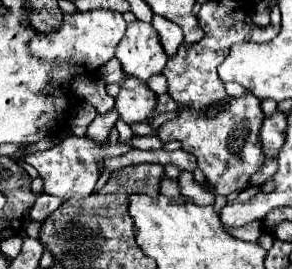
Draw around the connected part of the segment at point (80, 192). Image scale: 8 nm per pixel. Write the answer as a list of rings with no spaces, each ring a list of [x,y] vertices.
[[[67,136],[65,140],[55,144],[51,150],[23,156],[23,160],[37,168],[39,176],[43,178],[43,192],[45,194],[69,200],[69,198],[87,198],[93,192],[95,182],[99,180],[99,168],[97,168],[99,160],[103,160],[107,156],[127,154],[131,149],[133,149],[131,144],[105,144],[105,146],[101,146],[89,138]]]

